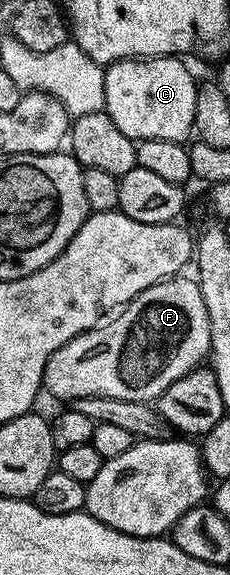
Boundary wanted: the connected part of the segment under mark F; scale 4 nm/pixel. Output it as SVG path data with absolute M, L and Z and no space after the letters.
M177 275L139 293L107 323L58 347L46 363L43 388L64 401L60 403L80 397L152 403L176 380L203 366L211 351L206 299L191 276Z

